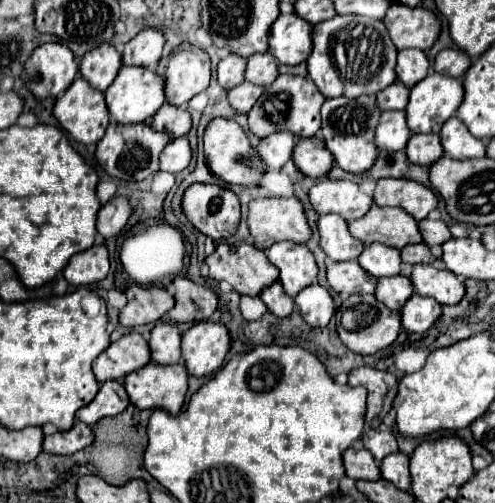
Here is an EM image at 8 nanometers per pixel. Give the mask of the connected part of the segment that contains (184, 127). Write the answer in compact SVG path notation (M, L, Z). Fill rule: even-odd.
M165 103L153 115L151 127L155 127L155 131L167 131L167 135L171 135L171 139L177 139L177 137L183 137L189 133L191 115L183 107L173 107L173 105Z

